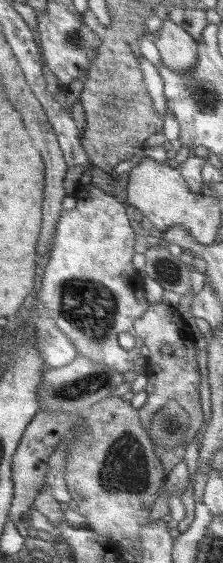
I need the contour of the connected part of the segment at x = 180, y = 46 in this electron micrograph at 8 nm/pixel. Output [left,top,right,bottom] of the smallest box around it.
[153,18,199,73]

